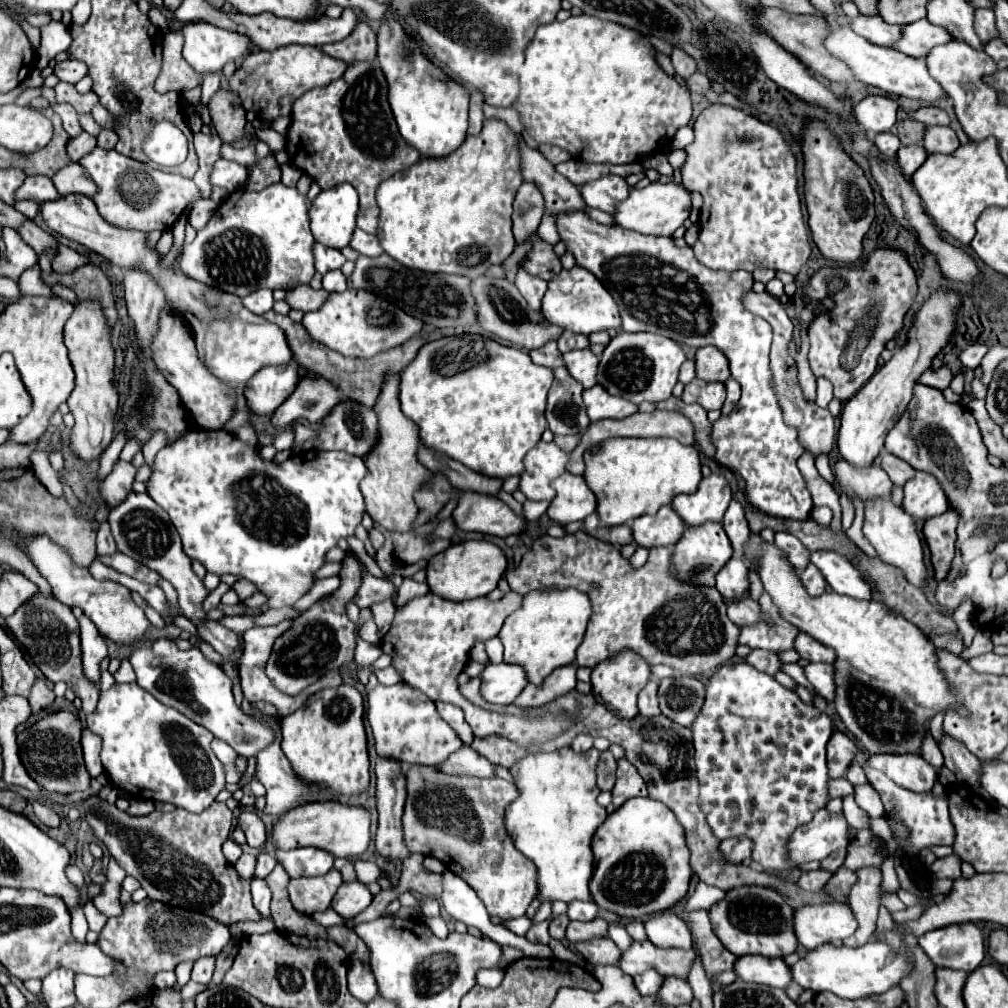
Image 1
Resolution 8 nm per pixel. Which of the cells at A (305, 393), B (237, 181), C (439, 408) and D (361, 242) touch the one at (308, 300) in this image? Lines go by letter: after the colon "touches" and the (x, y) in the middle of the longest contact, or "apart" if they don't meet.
A: apart
B: apart
C: apart
D: apart

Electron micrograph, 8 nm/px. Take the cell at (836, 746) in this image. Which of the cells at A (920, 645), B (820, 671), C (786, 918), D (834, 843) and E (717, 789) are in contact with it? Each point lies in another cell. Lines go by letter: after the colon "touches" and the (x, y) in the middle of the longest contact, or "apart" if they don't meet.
A: touches (854, 739)
B: apart
C: apart
D: apart
E: touches (826, 755)

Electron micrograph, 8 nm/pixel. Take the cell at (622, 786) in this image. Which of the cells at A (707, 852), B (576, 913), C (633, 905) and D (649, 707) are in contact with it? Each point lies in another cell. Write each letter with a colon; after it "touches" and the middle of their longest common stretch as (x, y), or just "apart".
A: touches (639, 774)
B: apart
C: touches (631, 798)
D: apart

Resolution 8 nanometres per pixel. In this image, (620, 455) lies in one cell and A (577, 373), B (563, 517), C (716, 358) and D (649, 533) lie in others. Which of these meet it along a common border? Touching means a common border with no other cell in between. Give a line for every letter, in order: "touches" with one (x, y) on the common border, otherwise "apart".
A: apart
B: touches (591, 491)
C: apart
D: touches (650, 514)

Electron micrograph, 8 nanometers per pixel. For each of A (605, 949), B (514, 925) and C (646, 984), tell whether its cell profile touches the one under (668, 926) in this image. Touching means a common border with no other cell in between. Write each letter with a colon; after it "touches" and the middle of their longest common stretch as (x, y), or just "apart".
A: apart
B: apart
C: apart

